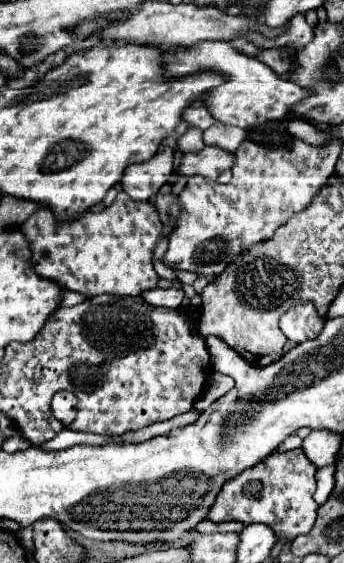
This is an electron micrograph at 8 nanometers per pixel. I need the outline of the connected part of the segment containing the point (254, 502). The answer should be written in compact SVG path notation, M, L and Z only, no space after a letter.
M302 449L272 453L258 465L226 481L214 505L210 507L206 519L214 523L222 523L222 521L240 521L244 525L264 523L274 531L276 539L292 541L298 535L306 535L316 521L318 505L312 499L316 489L314 473L316 473L316 465L308 461Z

